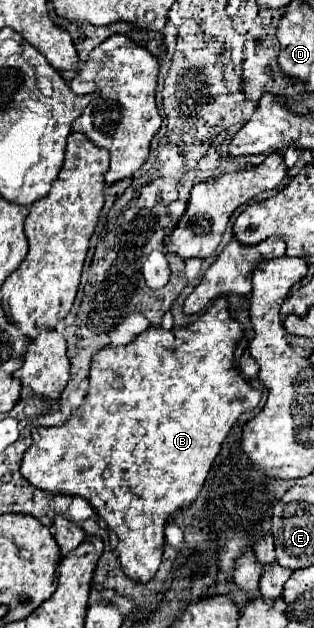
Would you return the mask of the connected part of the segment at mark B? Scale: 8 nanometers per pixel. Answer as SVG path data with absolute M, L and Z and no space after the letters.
M218 298L206 314L202 314L198 320L194 320L188 326L174 326L172 330L164 330L160 326L150 326L146 332L142 332L134 342L126 344L126 346L106 346L102 348L94 360L92 360L92 368L90 368L90 386L86 392L84 402L76 408L76 412L62 424L56 428L32 428L32 446L26 450L20 472L22 476L34 484L36 488L42 488L46 492L66 492L70 496L82 496L86 498L92 508L98 512L100 518L104 518L104 522L108 524L110 530L114 530L118 534L118 560L124 568L124 574L132 580L138 582L148 582L162 560L162 550L164 550L164 526L166 522L178 514L182 508L190 506L194 502L194 498L198 496L198 490L202 490L204 480L212 468L212 462L216 458L216 454L222 448L224 438L228 436L232 424L240 418L240 414L244 414L250 408L256 408L262 392L256 390L234 366L234 350L238 346L238 342L244 338L244 324L236 322L230 314L228 308L228 300L226 298Z

